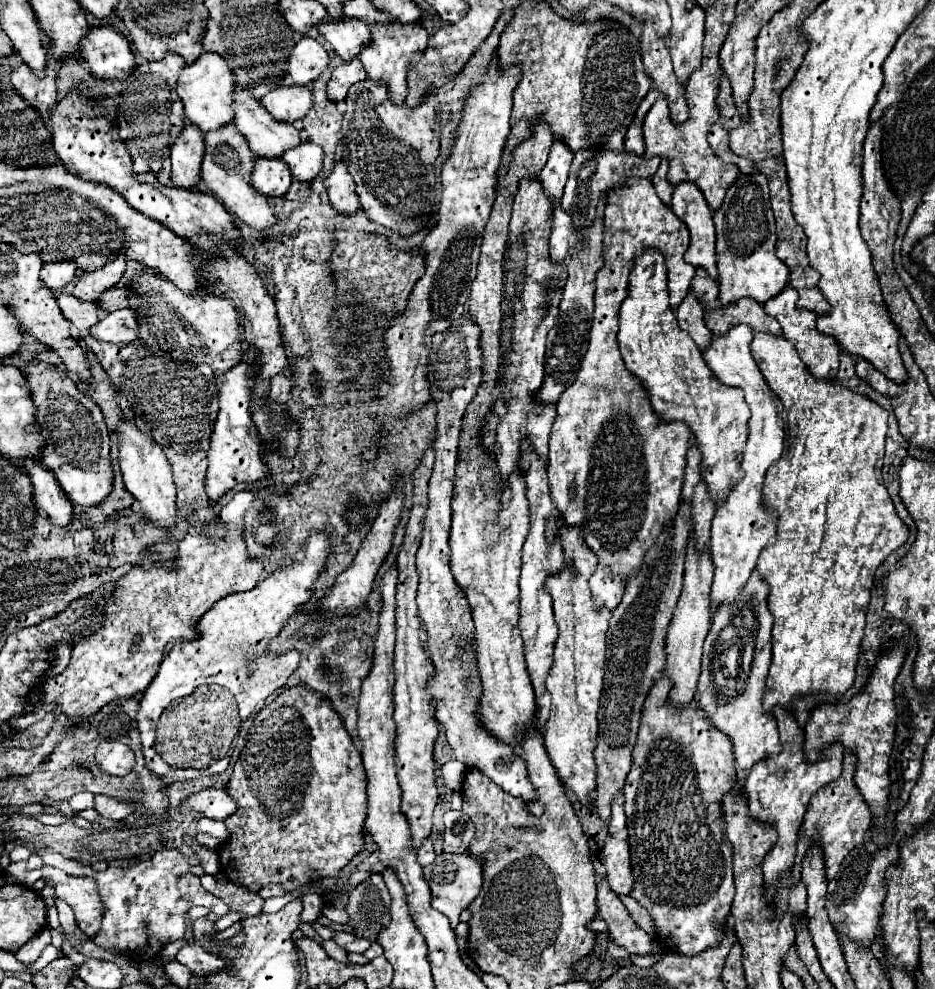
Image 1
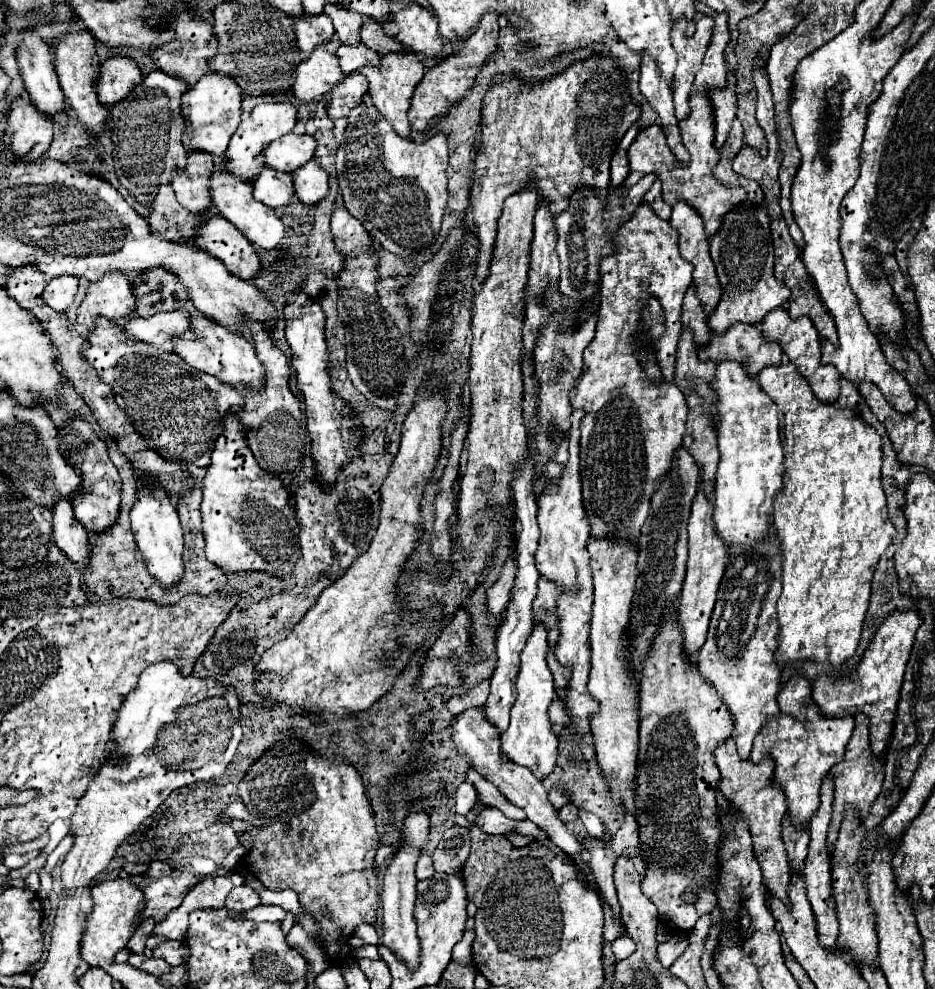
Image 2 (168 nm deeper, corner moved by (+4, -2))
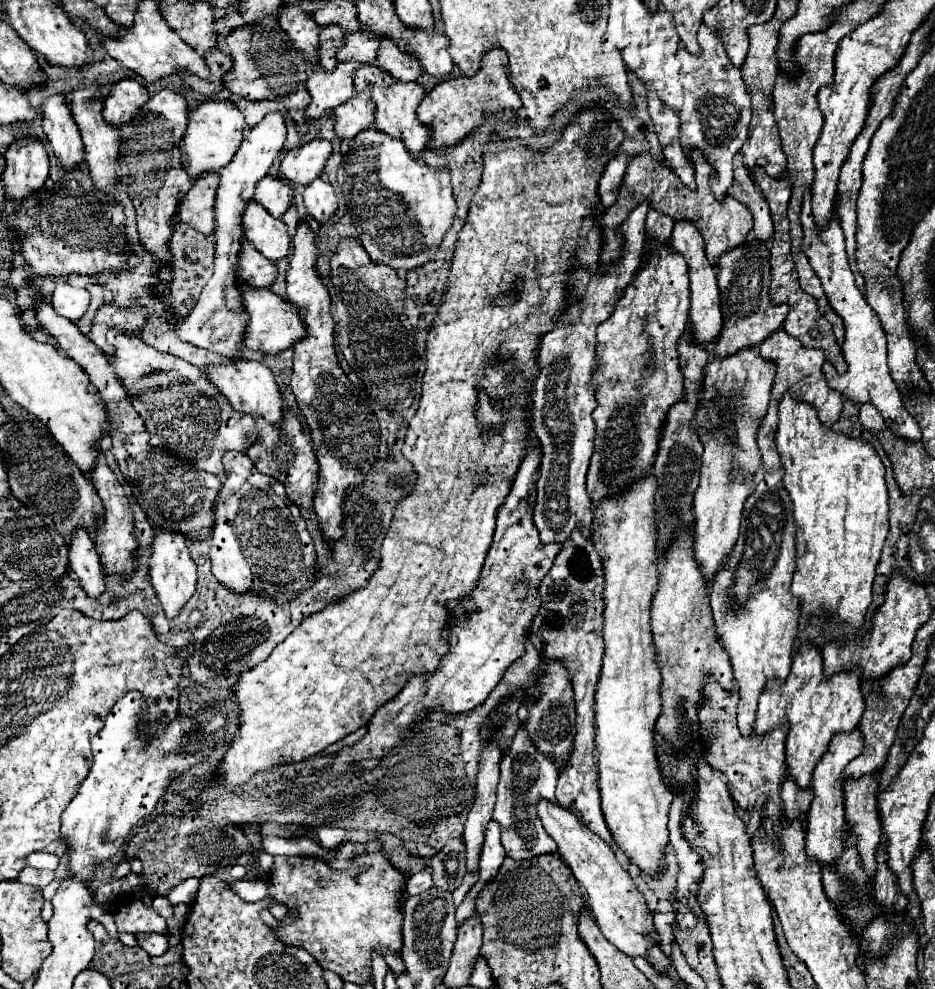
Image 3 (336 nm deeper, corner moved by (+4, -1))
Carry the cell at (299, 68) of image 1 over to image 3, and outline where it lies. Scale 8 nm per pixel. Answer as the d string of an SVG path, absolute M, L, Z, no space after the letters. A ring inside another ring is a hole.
M339 61L333 71L317 69L307 79L307 91L311 95L311 103L305 111L309 119L317 119L325 113L331 113L337 105L345 103L355 95L353 89L353 71L357 69L357 63L351 61Z

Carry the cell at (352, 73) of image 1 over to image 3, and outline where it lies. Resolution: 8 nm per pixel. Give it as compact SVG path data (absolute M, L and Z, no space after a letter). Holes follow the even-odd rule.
M365 87L361 93L353 95L341 107L335 107L335 133L341 139L353 139L361 129L367 129L373 123L375 103L371 101L371 91Z

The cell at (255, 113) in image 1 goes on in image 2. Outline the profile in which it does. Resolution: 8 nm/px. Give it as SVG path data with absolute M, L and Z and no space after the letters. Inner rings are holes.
M287 134L269 144L265 150L265 164L269 168L277 168L277 172L291 174L297 168L305 166L315 154L317 142L309 134Z

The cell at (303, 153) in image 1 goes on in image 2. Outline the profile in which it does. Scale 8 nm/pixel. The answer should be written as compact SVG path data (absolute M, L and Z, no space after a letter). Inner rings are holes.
M307 162L303 168L293 172L293 184L299 202L307 206L319 204L329 194L327 172L315 162Z

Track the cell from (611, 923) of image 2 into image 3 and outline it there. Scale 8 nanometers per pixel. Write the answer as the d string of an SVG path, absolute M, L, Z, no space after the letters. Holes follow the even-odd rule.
M547 799L537 801L537 815L545 827L545 831L553 837L557 843L559 855L563 861L571 867L575 879L583 885L587 893L587 907L591 911L591 917L597 921L601 933L607 941L611 941L619 951L625 955L641 955L647 953L647 939L645 935L651 933L651 937L659 943L659 935L655 933L653 919L649 919L649 909L645 905L643 895L637 891L635 883L623 869L623 865L617 861L615 853L597 839L597 835L589 833L589 829L581 823L579 817L575 817L569 809L561 807L559 803L549 803Z

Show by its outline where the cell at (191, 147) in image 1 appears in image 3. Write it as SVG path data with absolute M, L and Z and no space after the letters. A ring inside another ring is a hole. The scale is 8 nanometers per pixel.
M207 171L193 181L193 187L179 205L179 219L193 225L203 235L211 235L215 229L215 191L219 175Z

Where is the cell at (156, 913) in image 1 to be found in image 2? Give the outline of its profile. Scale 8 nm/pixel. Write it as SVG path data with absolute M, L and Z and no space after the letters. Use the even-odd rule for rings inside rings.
M169 862L169 864L175 868L175 874L163 876L159 880L151 880L149 876L141 876L141 874L129 878L129 882L135 884L145 896L147 908L143 912L143 918L153 916L155 922L165 920L165 916L171 910L179 908L187 890L197 882L197 878L189 870L179 868L173 862Z

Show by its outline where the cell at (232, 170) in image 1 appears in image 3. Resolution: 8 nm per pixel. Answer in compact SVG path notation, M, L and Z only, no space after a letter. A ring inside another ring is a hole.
M247 201L241 225L245 237L257 247L263 257L277 261L289 253L291 237L287 235L287 225L281 219L275 219L257 201Z

